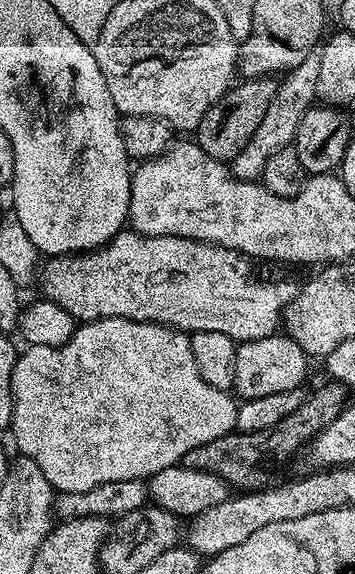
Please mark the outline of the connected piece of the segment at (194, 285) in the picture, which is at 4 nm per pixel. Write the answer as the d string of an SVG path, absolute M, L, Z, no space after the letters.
M122 230L108 244L92 252L46 259L43 264L43 296L63 306L63 310L67 310L77 322L127 318L148 324L166 324L186 334L215 330L227 334L234 342L258 340L274 335L282 327L285 308L297 297L299 288L289 280L260 280L249 264L250 261L240 252L221 244L178 236L144 236L141 232Z

